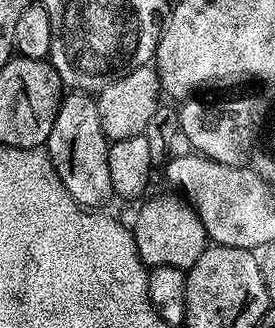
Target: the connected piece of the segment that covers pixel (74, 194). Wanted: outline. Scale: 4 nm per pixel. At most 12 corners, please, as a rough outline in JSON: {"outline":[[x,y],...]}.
{"outline":[[88,92],[63,95],[46,153],[86,210],[113,201],[109,139]]}

